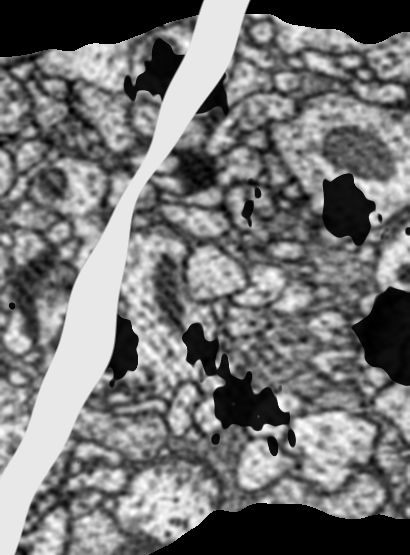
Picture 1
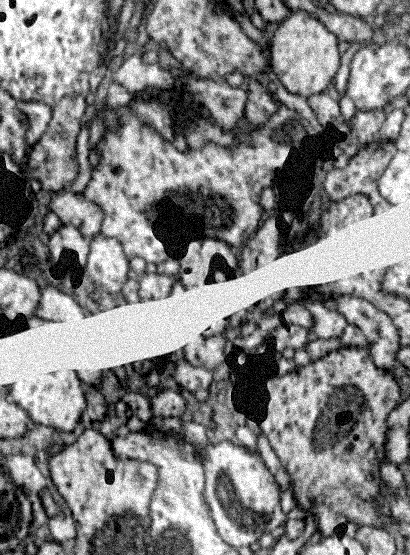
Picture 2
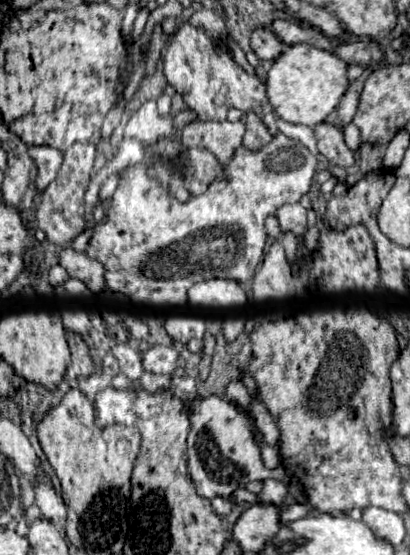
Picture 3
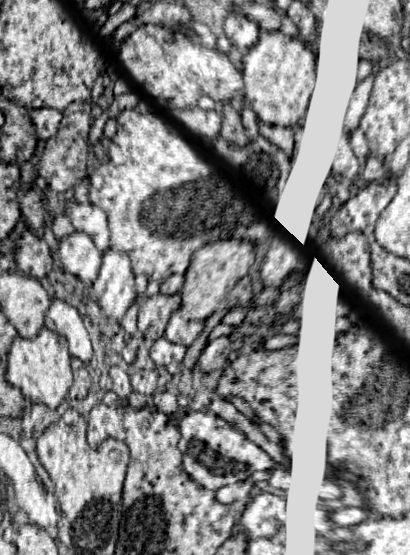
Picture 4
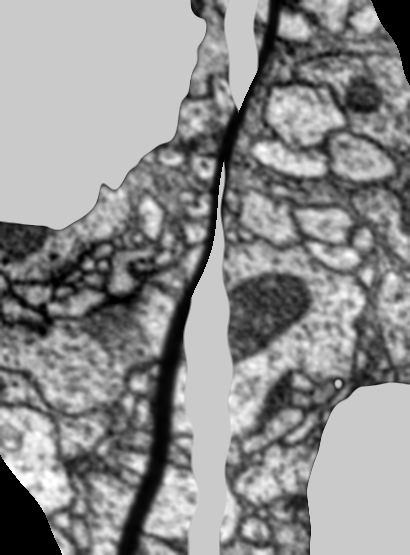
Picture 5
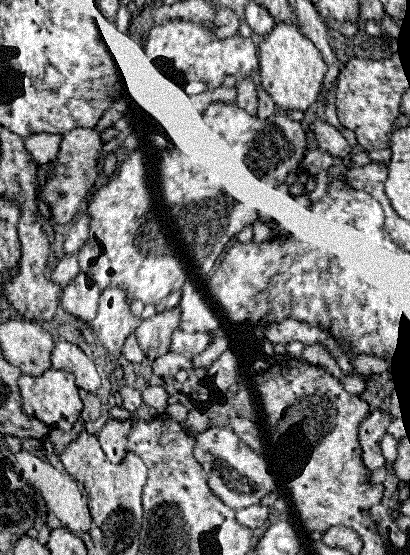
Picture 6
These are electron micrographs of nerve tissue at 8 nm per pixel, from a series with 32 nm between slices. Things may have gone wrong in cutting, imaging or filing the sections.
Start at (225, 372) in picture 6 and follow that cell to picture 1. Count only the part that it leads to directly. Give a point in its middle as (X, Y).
(286, 249)

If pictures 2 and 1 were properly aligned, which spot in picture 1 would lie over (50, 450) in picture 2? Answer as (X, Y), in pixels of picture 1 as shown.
(401, 444)

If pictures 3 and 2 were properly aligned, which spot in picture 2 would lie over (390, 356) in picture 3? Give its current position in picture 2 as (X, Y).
(389, 404)

